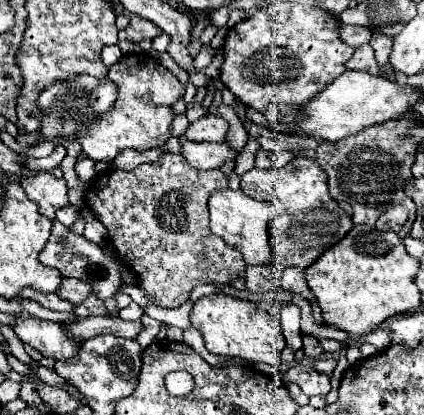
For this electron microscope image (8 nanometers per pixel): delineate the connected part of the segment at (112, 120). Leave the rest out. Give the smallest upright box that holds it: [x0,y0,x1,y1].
[77,53,183,161]

